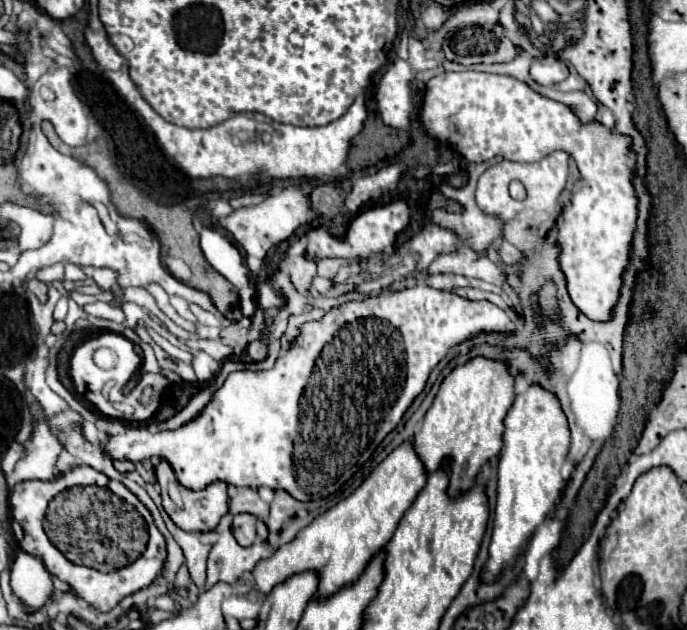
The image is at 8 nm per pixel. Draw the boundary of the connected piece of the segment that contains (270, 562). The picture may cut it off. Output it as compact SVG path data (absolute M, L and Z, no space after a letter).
M407 440L397 446L383 462L379 462L353 494L329 508L325 514L317 516L297 534L293 542L280 546L271 558L261 560L253 568L257 590L267 594L275 584L305 570L317 570L321 576L317 596L335 594L345 584L355 582L367 562L387 544L387 540L391 540L399 520L411 508L425 482L427 470L417 456L413 442Z

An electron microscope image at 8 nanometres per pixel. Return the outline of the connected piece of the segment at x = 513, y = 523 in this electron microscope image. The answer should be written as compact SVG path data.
M531 384L527 392L517 394L513 408L505 418L503 448L499 460L497 508L493 522L493 538L489 546L489 560L483 568L483 580L495 580L499 572L519 554L531 532L545 520L557 496L565 488L565 464L571 444L567 416L559 398L539 386Z

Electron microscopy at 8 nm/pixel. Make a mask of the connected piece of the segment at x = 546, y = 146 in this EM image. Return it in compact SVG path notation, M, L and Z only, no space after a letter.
M441 72L433 76L425 84L425 98L419 118L429 138L453 146L467 162L485 162L495 156L537 160L559 148L575 158L581 174L585 176L585 186L571 196L571 206L567 208L567 214L563 214L563 222L559 220L559 262L567 276L567 290L575 306L591 320L609 320L615 300L619 298L621 274L627 266L627 254L631 250L631 238L637 218L637 198L631 186L635 154L629 150L629 136L619 136L595 120L589 124L581 124L565 104L543 98L527 84L511 76L485 72Z

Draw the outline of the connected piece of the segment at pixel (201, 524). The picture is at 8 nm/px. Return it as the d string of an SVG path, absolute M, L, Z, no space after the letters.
M161 460L161 464L155 468L155 476L157 482L161 486L161 498L163 498L163 508L169 514L169 518L185 532L207 532L207 530L215 530L215 526L219 524L221 516L227 514L227 484L223 482L213 482L209 484L205 490L195 492L189 488L183 488L177 480L175 474L171 470L171 466Z

